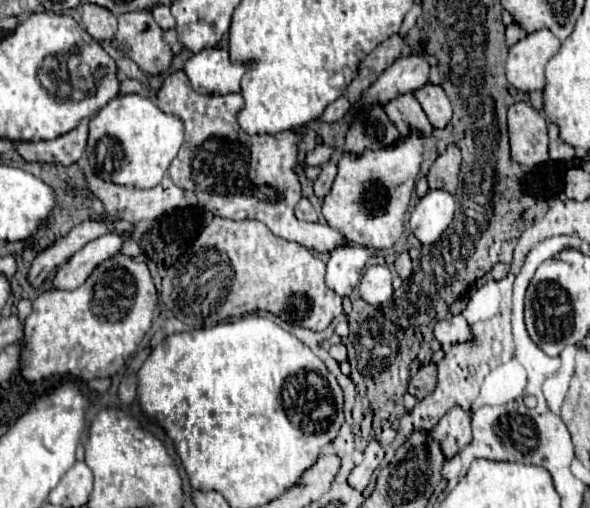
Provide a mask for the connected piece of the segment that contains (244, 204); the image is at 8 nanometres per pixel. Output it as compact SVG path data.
M184 71L166 77L156 105L184 123L184 143L168 173L174 185L196 193L202 209L234 221L258 219L274 235L318 253L332 253L346 245L344 235L330 225L302 223L294 217L294 195L302 195L300 181L294 173L298 155L298 137L294 131L250 137L236 123L236 113L244 105L242 95L200 95L192 89Z

